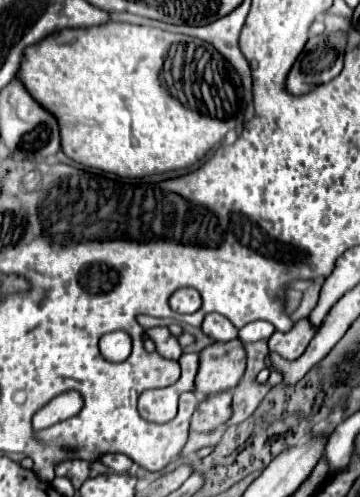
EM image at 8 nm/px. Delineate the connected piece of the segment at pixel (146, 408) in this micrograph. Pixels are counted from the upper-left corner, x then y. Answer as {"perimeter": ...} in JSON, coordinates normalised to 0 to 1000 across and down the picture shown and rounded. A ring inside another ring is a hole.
{"perimeter":[[[400,787],[383,803],[383,827],[406,847],[467,851],[489,839],[494,799],[456,799],[456,807],[439,807],[422,787]]]}

